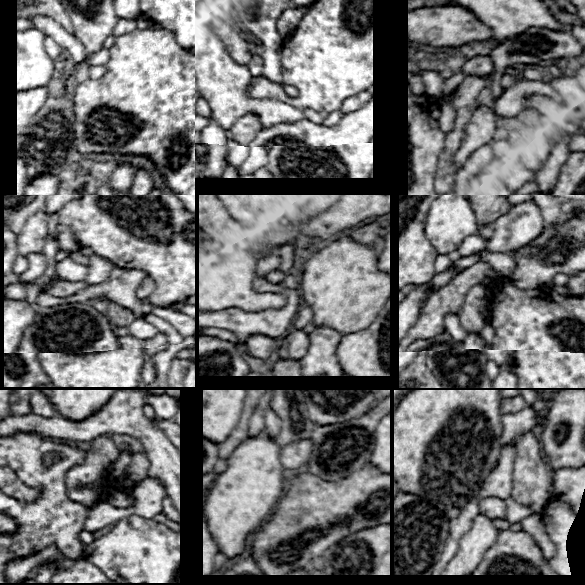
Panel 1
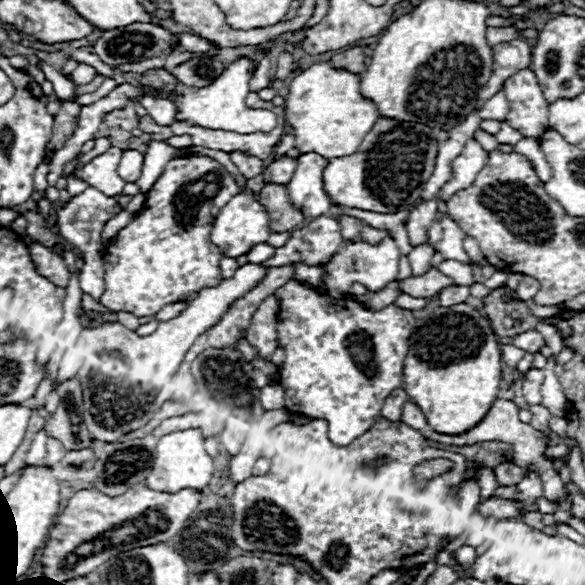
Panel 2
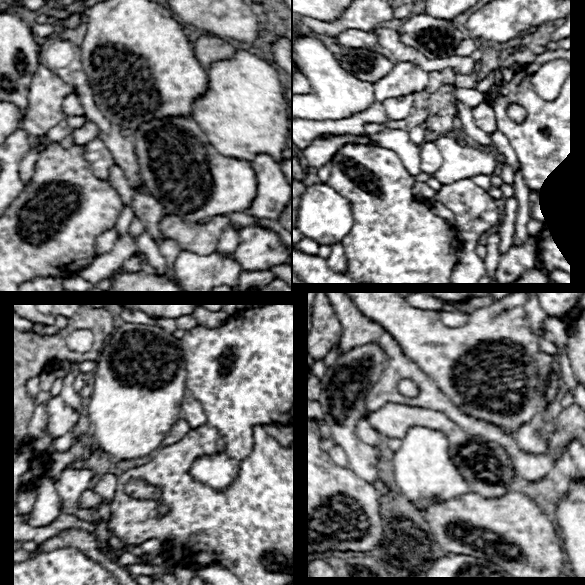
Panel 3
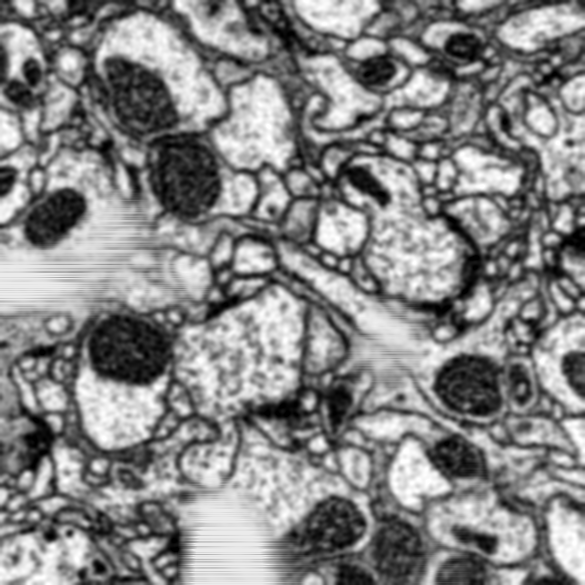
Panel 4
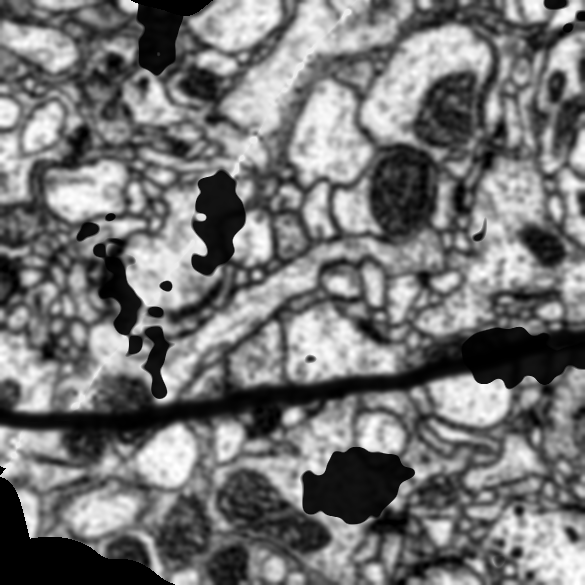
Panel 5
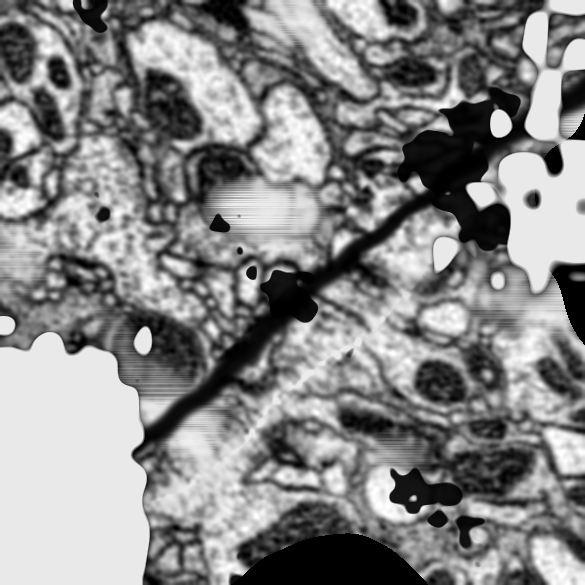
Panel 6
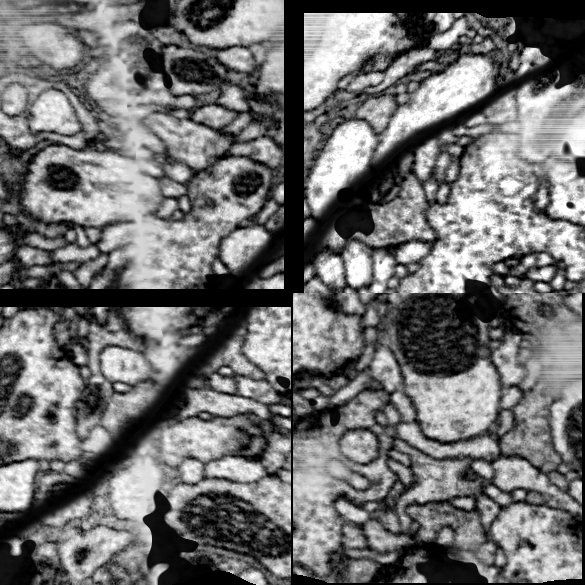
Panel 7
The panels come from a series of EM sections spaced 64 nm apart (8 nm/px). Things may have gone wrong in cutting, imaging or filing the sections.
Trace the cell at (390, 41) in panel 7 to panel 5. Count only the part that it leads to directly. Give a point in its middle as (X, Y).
(265, 85)

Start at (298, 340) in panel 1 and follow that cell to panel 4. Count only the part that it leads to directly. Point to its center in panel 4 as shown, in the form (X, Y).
(299, 184)

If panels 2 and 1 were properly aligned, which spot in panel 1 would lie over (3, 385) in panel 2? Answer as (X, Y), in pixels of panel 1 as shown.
(196, 167)

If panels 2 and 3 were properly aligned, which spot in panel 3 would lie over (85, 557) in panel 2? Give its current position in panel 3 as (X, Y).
(525, 565)

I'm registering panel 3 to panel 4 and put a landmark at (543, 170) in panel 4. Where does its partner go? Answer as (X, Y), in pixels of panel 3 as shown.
(521, 157)

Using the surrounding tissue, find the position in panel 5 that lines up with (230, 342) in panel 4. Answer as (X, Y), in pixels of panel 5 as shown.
(362, 361)

